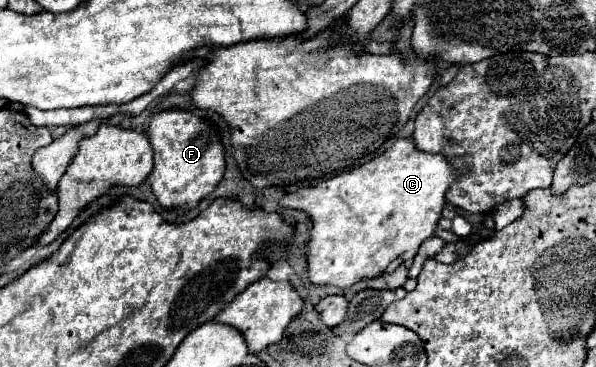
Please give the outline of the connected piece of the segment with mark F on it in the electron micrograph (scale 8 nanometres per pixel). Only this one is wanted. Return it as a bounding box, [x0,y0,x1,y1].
[148,111,224,211]

